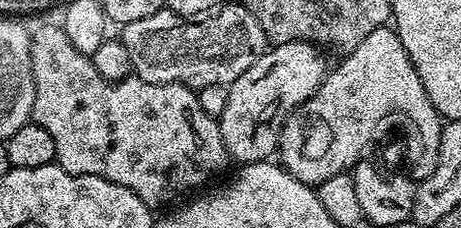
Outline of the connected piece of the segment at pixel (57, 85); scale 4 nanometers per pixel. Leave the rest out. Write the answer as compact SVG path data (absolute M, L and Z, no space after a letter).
M61 24L42 25L30 34L30 58L32 59L32 79L34 80L34 102L30 116L33 124L44 127L48 135L52 135L52 143L56 143L55 162L64 171L72 175L96 175L108 179L112 183L120 183L120 187L128 187L134 193L140 195L140 199L146 205L157 207L157 205L169 206L173 197L178 197L181 193L186 193L189 189L194 189L197 185L205 183L209 177L214 177L228 162L228 154L224 147L222 132L218 126L219 118L208 115L204 107L200 107L200 99L195 90L189 89L180 83L148 83L144 79L136 76L125 77L123 81L106 81L100 71L96 71L93 60L87 54L78 53L76 47L68 39L68 35L62 30Z

